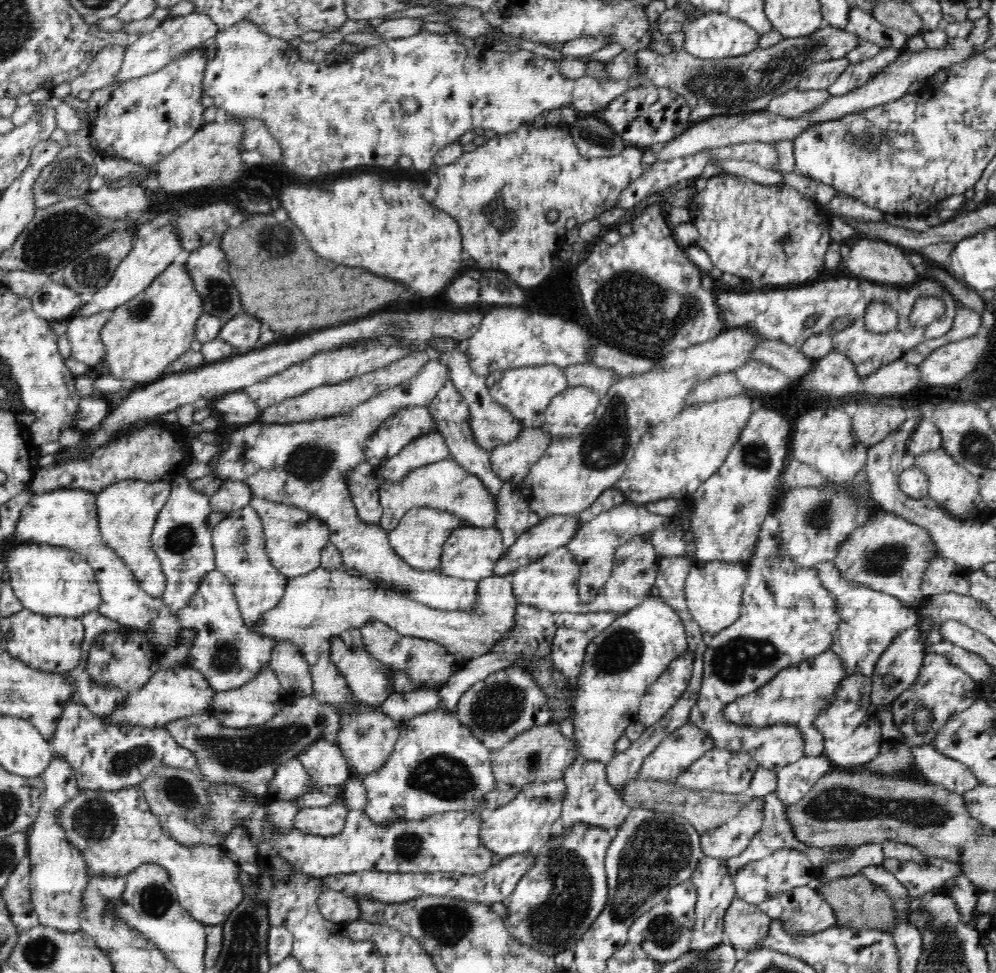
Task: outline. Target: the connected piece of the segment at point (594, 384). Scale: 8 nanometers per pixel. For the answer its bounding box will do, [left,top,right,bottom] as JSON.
[563,362,619,397]

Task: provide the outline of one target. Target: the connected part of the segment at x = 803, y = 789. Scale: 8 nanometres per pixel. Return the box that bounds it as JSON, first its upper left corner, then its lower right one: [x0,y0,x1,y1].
[775,754,836,807]

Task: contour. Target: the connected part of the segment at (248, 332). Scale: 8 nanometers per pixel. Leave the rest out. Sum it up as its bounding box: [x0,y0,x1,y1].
[218,312,260,352]

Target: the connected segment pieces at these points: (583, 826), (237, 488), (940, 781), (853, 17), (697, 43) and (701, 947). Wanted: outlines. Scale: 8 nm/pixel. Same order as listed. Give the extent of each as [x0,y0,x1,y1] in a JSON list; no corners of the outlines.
[[503,823,613,957],[210,481,252,513],[909,744,980,795],[846,6,910,50],[680,13,759,60],[690,856,737,953]]

